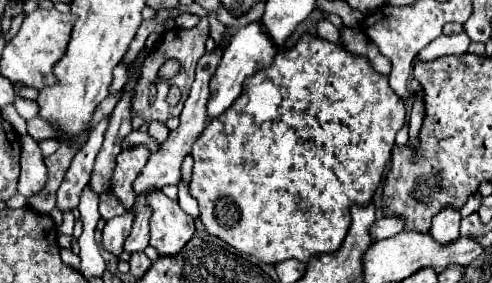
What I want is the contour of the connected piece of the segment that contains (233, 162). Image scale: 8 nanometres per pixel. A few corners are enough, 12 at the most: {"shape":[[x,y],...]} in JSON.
{"shape":[[302,35],[192,147],[200,221],[264,263],[334,253],[406,121]]}

